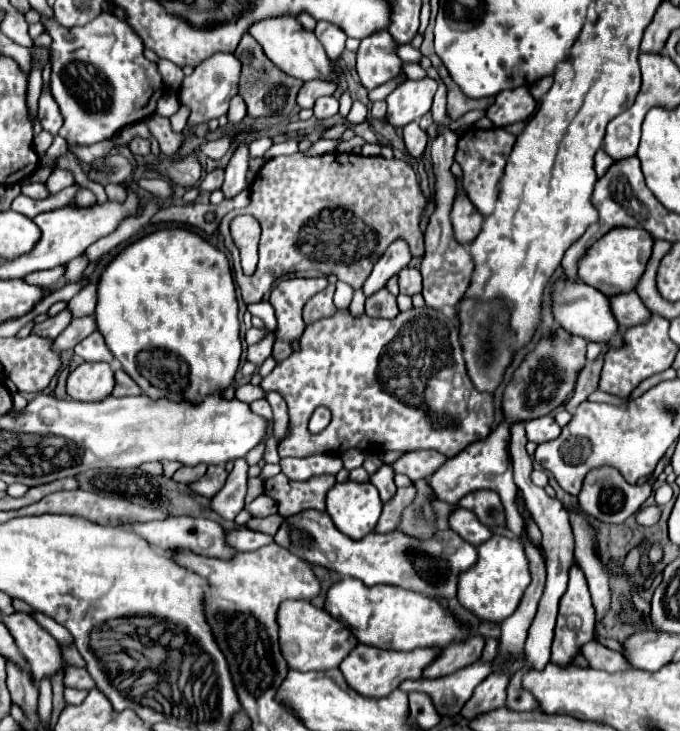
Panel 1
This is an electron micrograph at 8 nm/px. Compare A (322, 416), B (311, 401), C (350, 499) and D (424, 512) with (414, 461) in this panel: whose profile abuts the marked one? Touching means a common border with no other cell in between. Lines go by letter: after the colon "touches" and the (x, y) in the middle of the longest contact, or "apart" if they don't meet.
A: apart
B: touches (428, 449)
C: apart
D: touches (420, 478)

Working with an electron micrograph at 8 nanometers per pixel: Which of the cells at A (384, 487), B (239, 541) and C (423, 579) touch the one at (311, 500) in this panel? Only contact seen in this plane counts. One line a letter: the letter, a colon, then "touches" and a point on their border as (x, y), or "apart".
A: apart
B: apart
C: touches (304, 510)

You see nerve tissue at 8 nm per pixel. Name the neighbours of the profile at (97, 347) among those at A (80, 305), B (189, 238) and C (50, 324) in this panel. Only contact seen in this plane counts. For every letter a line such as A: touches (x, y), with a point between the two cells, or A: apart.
A: apart
B: touches (106, 344)
C: apart

